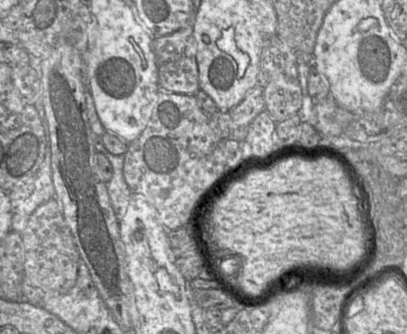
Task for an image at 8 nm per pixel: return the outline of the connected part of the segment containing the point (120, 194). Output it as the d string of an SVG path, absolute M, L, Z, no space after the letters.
M93 133L94 146L97 152L107 156L112 165L112 176L107 182L108 195L113 210L120 221L126 213L132 191L124 178L124 155L115 155L109 152L102 137Z

